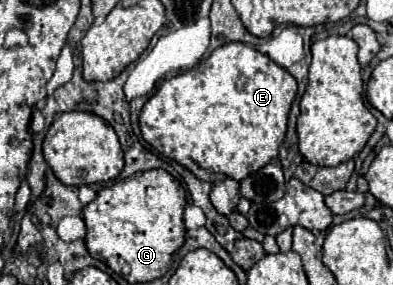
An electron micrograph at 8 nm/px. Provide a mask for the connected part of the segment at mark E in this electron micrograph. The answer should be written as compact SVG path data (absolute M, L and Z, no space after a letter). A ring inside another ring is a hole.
M229 42L215 48L211 56L193 70L185 70L173 78L163 80L159 90L143 106L139 126L147 144L191 170L197 178L211 184L225 178L239 182L277 158L279 146L287 132L287 118L295 96L297 82L285 68L277 66L271 58L251 46Z

